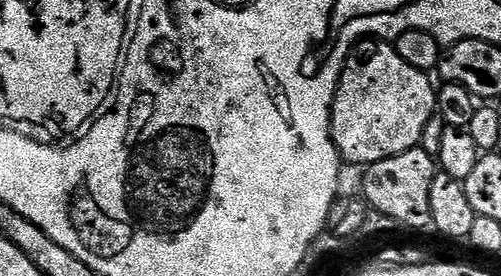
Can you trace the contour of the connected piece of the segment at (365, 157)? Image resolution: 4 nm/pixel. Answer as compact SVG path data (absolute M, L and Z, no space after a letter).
M365 38L355 45L340 72L336 101L332 103L332 136L336 139L336 148L341 157L347 163L349 160L352 164L367 166L417 147L423 138L426 124L438 111L432 79L429 73L410 66L410 62L398 54L395 43L379 38Z

